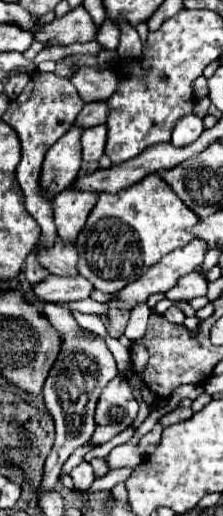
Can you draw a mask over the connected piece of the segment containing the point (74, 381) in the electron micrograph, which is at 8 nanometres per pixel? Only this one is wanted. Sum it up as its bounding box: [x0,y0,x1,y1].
[38,303,118,491]

